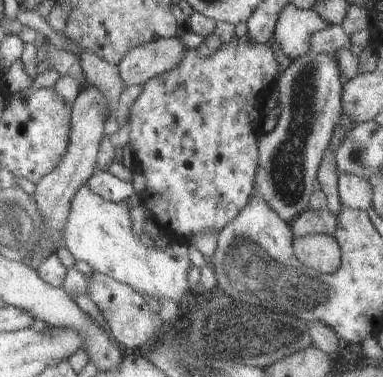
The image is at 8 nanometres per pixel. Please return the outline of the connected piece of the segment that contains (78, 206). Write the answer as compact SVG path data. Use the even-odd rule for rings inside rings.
M87 183L76 192L71 201L63 242L64 248L76 261L84 261L94 272L109 275L152 299L170 299L182 305L192 293L188 282L188 269L192 267L188 258L188 245L170 242L164 247L156 244L148 247L132 231L132 221L125 201L112 203L103 200L89 190Z

